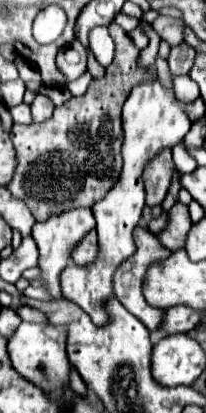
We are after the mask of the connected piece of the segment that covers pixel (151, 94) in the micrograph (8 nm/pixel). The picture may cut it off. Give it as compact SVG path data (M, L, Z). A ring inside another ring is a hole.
M160 81L142 83L130 91L124 103L122 129L124 129L124 143L122 143L120 177L116 185L110 189L110 193L92 207L96 217L96 231L98 231L98 257L90 265L68 265L60 275L62 295L68 301L74 301L84 313L88 313L94 325L108 323L104 301L114 295L112 291L114 271L126 257L130 257L136 251L132 231L140 223L144 197L146 197L142 171L162 149L172 149L174 145L182 143L184 135L190 129L190 119L184 113L182 103L176 99L172 89L164 89Z

